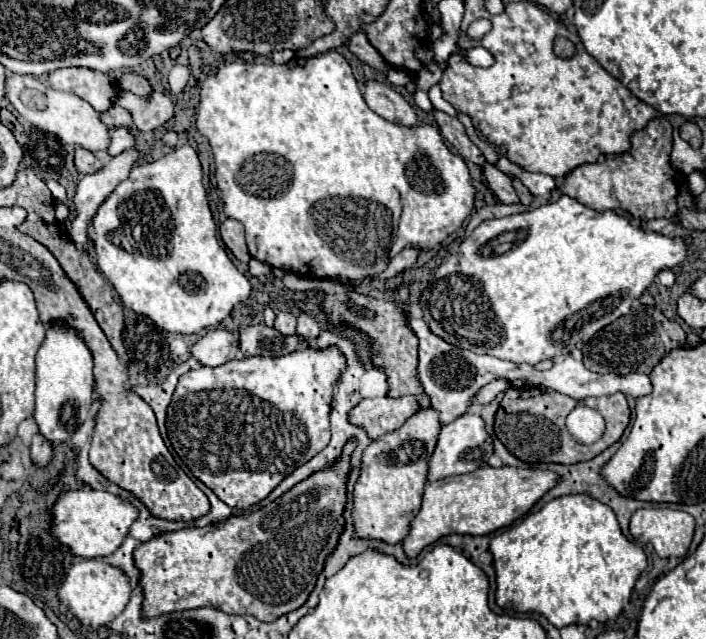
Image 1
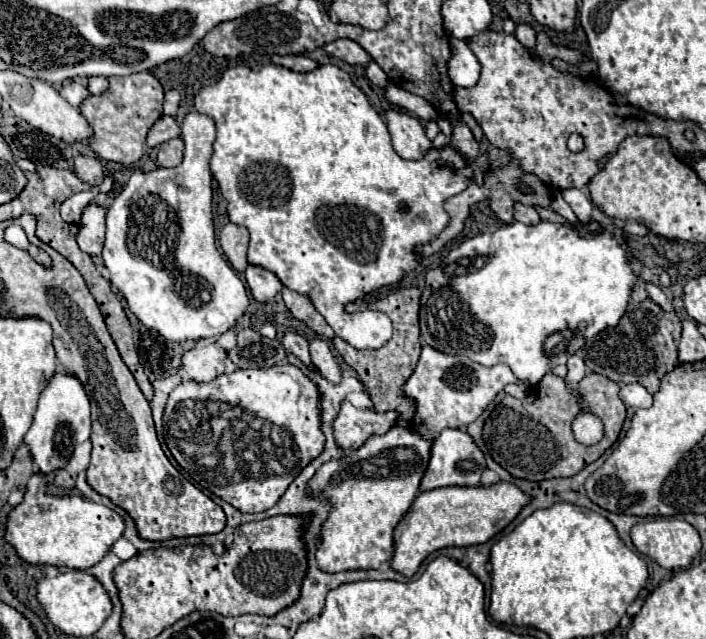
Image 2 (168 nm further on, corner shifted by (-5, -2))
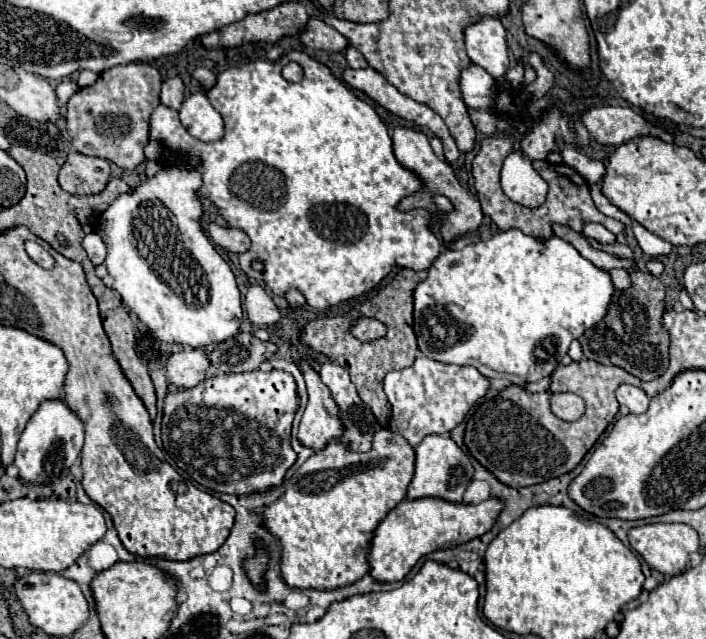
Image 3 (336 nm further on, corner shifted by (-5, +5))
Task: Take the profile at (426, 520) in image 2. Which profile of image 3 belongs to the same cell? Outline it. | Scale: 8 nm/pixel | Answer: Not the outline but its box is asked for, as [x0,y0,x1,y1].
[367,498,501,582]

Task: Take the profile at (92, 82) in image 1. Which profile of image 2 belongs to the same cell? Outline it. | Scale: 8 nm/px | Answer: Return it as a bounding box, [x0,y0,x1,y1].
[61,79,91,107]

